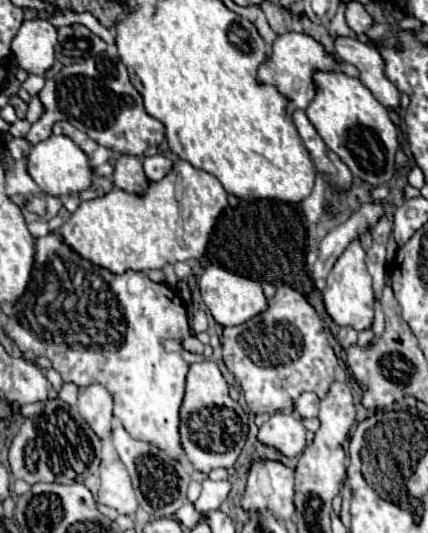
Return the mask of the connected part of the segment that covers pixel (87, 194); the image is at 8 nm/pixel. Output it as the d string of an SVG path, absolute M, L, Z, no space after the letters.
M92 177L92 185L80 193L80 199L94 199L94 197L102 197L108 191L114 189L114 183L108 177Z

